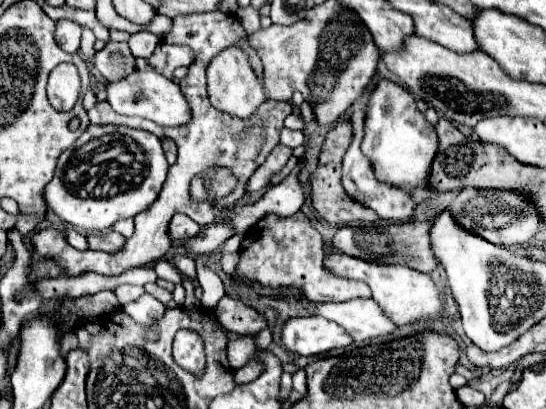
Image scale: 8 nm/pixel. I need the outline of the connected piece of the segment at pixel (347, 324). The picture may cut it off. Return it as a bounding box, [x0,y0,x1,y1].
[308,298,398,342]

